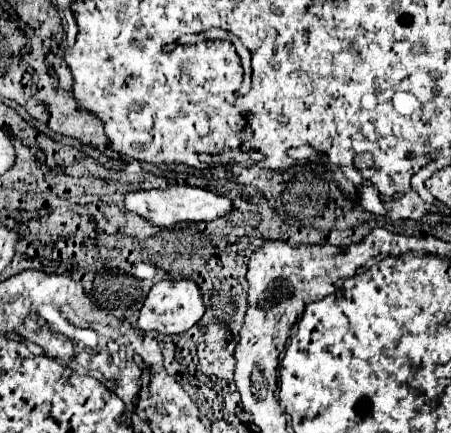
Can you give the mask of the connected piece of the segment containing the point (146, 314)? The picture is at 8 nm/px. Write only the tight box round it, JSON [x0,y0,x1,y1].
[138,280,206,334]

